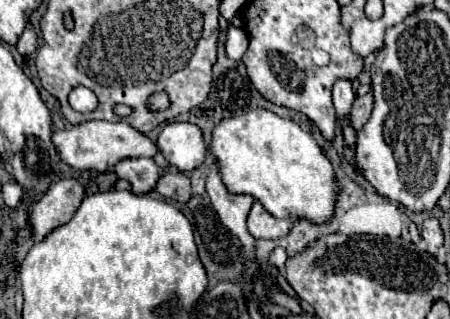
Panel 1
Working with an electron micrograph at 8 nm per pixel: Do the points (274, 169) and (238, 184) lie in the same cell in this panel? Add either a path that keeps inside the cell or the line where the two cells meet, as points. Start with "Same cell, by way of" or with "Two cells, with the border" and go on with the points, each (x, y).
Same cell, by way of (256, 182)

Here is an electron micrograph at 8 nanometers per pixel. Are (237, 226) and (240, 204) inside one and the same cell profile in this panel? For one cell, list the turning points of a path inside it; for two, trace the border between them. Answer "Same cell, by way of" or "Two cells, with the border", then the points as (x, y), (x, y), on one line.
Same cell, by way of (239, 215)

